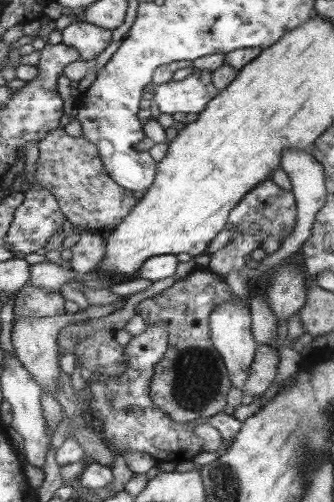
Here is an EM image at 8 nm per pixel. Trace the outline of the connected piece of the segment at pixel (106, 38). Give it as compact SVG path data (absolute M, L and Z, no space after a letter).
M77 19L62 31L62 40L80 50L85 61L93 63L112 42L111 30Z

